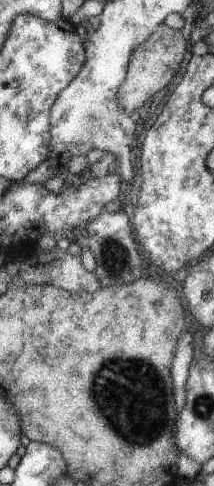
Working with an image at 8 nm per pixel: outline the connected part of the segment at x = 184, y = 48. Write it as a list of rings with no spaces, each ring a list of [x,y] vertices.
[[[162,22],[146,41],[132,50],[126,77],[117,91],[118,103],[126,113],[136,116],[136,109],[168,86],[178,71],[184,68],[191,44],[186,41],[185,32],[173,30]]]

